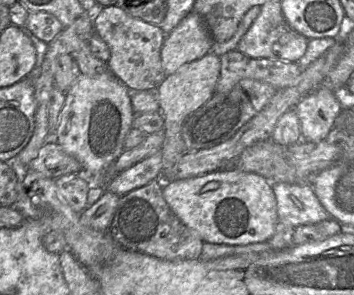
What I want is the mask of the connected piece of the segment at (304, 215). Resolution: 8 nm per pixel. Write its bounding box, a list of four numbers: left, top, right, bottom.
[273,183,329,227]

